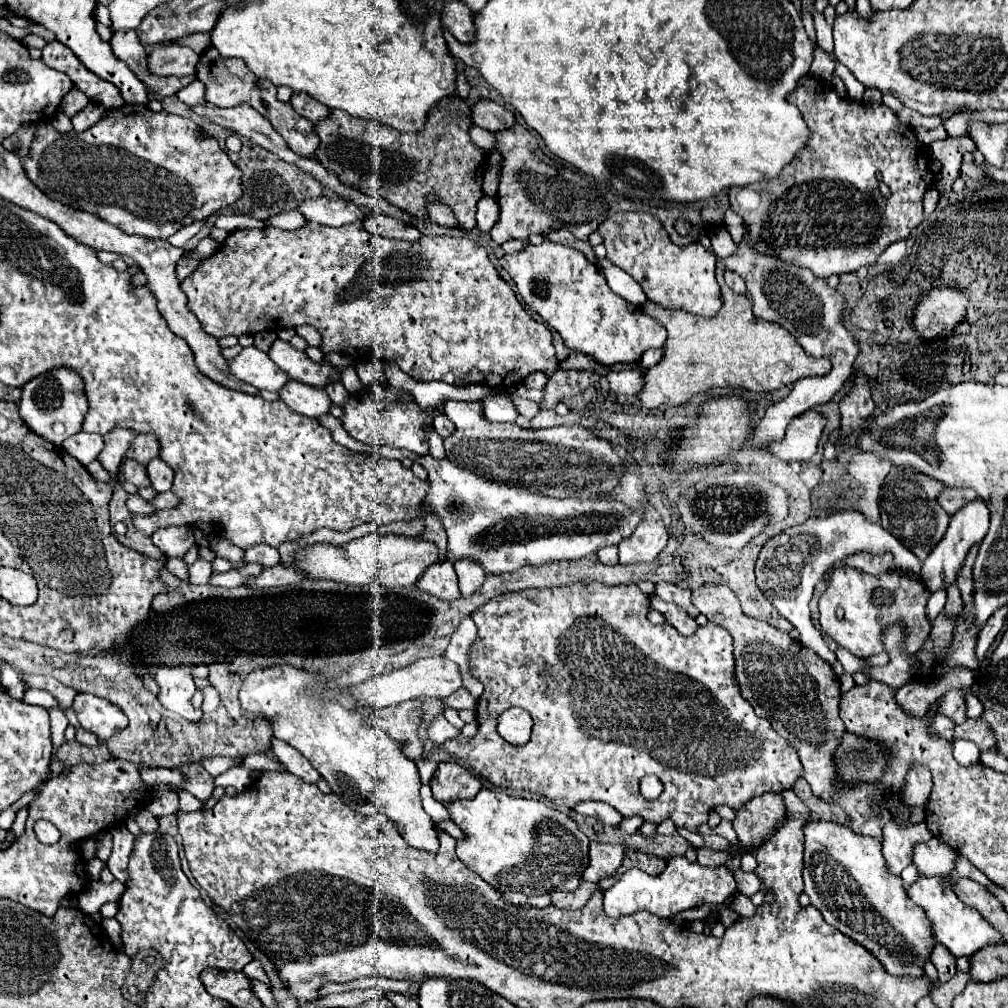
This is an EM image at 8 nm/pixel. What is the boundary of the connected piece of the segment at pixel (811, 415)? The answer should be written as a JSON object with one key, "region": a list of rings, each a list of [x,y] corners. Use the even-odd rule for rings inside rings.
{"region":[[[808,410],[790,422],[786,430],[786,438],[782,442],[770,444],[770,450],[780,460],[804,462],[816,454],[824,426],[826,426],[826,416],[816,410]]]}

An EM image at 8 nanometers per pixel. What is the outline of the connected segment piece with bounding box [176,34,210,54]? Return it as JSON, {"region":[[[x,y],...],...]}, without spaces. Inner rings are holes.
{"region":[[[192,34],[192,36],[186,36],[186,38],[180,38],[180,40],[176,40],[176,42],[180,42],[180,44],[190,44],[190,48],[192,50],[196,50],[198,54],[202,54],[208,46],[210,46],[210,36],[208,34]]]}

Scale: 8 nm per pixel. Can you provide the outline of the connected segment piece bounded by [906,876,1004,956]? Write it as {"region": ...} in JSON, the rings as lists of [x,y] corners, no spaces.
{"region":[[[920,876],[912,886],[906,888],[910,900],[914,904],[918,904],[924,912],[926,918],[932,924],[932,932],[934,932],[934,940],[944,944],[954,956],[972,956],[974,952],[978,952],[980,948],[988,946],[988,944],[1000,944],[1004,942],[1002,936],[980,916],[978,910],[968,908],[960,902],[960,898],[956,896],[956,892],[952,890],[950,884],[950,876]]]}

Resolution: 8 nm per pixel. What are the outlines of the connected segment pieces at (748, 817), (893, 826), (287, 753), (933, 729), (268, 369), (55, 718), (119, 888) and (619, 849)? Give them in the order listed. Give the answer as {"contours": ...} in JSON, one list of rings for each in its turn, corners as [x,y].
{"contours":[[[[766,792],[748,800],[742,808],[736,810],[734,830],[738,840],[746,848],[754,848],[766,842],[774,832],[780,818],[786,816],[786,806],[782,796],[776,792]]],[[[890,820],[884,828],[882,838],[882,850],[884,860],[888,864],[888,870],[894,876],[900,876],[900,872],[912,862],[912,848],[918,842],[928,842],[932,838],[926,822],[920,822],[912,828],[900,828],[900,820]]],[[[272,738],[272,752],[286,766],[288,772],[292,772],[294,776],[302,778],[304,782],[314,784],[320,778],[320,774],[312,768],[312,764],[298,750],[290,748],[290,744],[286,744],[286,742],[278,740],[278,738]]],[[[934,716],[934,720],[928,724],[928,734],[944,740],[952,740],[952,730],[954,722],[950,722],[946,716]]],[[[254,346],[244,348],[230,362],[230,372],[242,382],[270,392],[280,392],[280,388],[290,380],[290,376],[286,376],[286,372],[282,372],[266,352],[260,352]]],[[[50,708],[50,728],[52,728],[52,742],[54,748],[58,748],[66,738],[64,738],[64,730],[68,726],[68,720],[64,716],[64,712],[60,708]]],[[[118,880],[112,884],[100,884],[100,882],[90,882],[80,894],[78,894],[78,908],[86,914],[96,914],[102,904],[106,902],[118,902],[122,898],[122,892],[126,886]]],[[[590,842],[590,864],[588,864],[582,878],[590,880],[590,882],[598,882],[602,878],[608,878],[622,864],[624,850],[626,850],[624,842],[620,842],[620,844]]]]}

